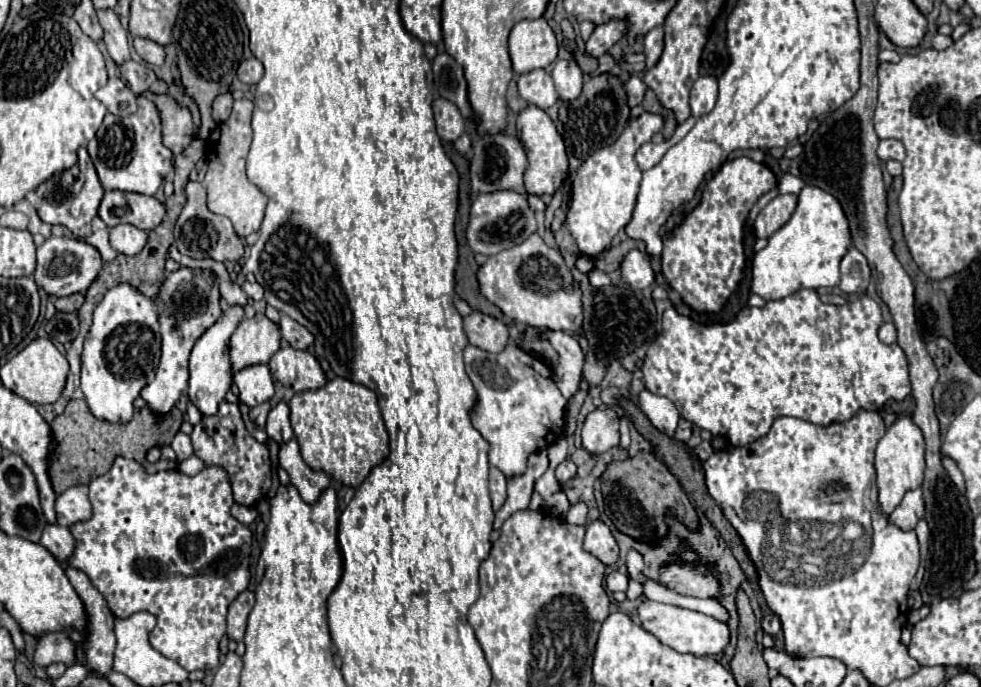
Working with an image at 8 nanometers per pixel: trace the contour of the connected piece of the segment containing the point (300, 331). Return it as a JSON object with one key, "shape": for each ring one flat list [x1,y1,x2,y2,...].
{"shape":[[281,316,279,330,281,330,283,340,287,340,287,342,289,342,293,348,297,348,297,350,305,350,307,346,311,346,311,344,313,344,311,334,309,334,303,326,299,326,293,318]]}

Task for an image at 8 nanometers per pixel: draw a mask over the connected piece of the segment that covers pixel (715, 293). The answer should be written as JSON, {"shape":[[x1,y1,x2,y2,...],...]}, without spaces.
{"shape":[[735,158,727,160,719,166,719,170,713,174,713,178,707,182,701,202,687,214,687,218,671,232,669,238,663,240,663,252,661,252,661,272,667,280,667,284,679,292,683,302,695,310,695,312,711,312,719,314,723,312,729,296,737,290,739,282,743,280,745,270,745,250,743,250,743,226,747,220,749,210,753,204,769,190,777,186,775,174,759,162,753,162,751,158]]}

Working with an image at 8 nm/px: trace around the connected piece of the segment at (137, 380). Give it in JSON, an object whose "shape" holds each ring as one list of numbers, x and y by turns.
{"shape":[[117,284,95,308,91,328,83,340,81,390,91,412,107,422,129,422,133,418,133,400,147,384,145,368,155,364,159,354,161,338,155,302,131,284]]}

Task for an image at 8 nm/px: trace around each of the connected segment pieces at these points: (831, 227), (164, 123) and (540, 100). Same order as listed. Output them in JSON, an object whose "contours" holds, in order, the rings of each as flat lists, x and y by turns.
{"contours":[[[805,186,799,192,797,210,785,226,771,238,767,248,753,258,751,290,763,300,781,300,803,288,823,288,839,284,839,262,851,246,849,220,835,196,817,188]],[[143,92,143,96,147,100,151,100,155,104,155,108,159,110,161,116,161,138,163,144,177,156,181,154,189,142,195,138,195,128,193,128,193,120,191,120,191,112,183,106,177,104,175,98,171,98,169,94,157,96,153,92]],[[533,70,529,74,519,76,519,96,541,110,547,110,557,102,557,92,551,76,545,70]]]}

